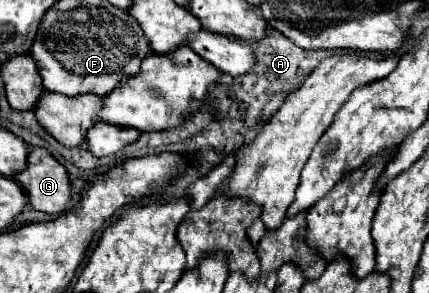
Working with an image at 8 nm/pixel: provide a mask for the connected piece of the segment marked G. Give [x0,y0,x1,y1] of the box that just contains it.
[16,148,72,214]

